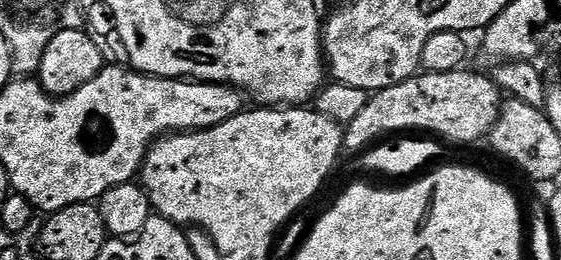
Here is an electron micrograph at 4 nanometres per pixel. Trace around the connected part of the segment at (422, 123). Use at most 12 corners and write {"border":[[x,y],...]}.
{"border":[[425,72],[372,93],[344,129],[360,153],[408,128],[484,141],[503,93],[488,75]]}

